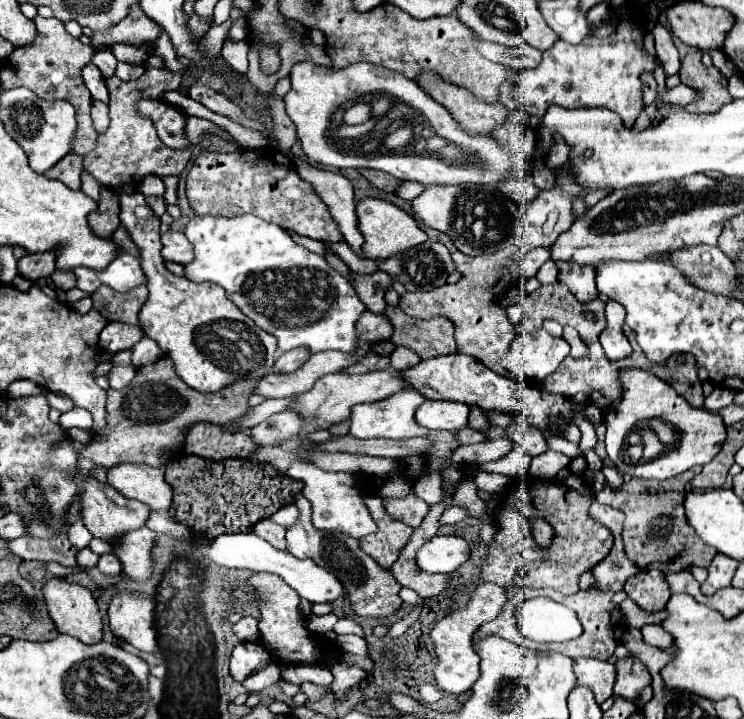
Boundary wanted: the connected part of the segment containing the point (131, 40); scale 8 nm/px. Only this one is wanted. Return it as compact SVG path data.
M132 8L130 14L118 22L114 28L106 30L106 32L96 32L92 36L92 46L112 46L118 42L126 42L126 44L142 44L146 40L154 40L158 38L162 30L158 28L156 22L152 22L150 18L146 18L146 14L142 14L140 8Z

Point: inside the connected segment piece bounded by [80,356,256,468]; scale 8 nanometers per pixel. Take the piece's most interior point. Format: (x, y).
(144, 420)

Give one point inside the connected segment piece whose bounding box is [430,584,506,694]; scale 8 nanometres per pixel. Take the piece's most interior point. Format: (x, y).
(457, 670)

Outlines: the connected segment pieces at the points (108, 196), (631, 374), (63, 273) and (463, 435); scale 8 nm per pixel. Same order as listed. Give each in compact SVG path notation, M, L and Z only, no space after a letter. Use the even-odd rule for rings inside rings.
M110 188L100 190L100 200L98 200L98 210L92 212L88 216L88 226L94 230L94 234L98 234L100 238L110 238L116 228L120 226L120 218L118 218L118 194Z
M622 368L618 372L618 380L622 386L622 400L620 404L606 414L606 452L608 458L630 476L638 478L656 478L666 480L674 478L696 464L708 464L722 442L726 440L726 426L716 412L708 412L704 408L692 408L674 388L670 382L660 380L652 372L642 368ZM650 420L666 422L674 432L674 442L666 446L656 458L642 462L642 440L636 434L636 428Z
M56 270L52 276L52 282L58 290L72 290L76 286L76 278L74 278L74 272L72 270Z
M466 427L460 432L458 438L460 438L460 444L476 444L486 440L487 435L478 430L474 430L474 428Z

